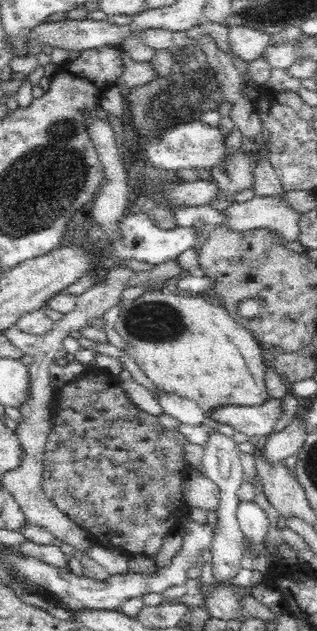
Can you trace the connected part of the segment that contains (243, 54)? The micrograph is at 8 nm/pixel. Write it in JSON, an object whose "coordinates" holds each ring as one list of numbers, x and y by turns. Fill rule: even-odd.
{"coordinates":[[231,25,229,28,229,44,231,51,246,63,262,58,262,53,270,45,271,37,251,27]]}

